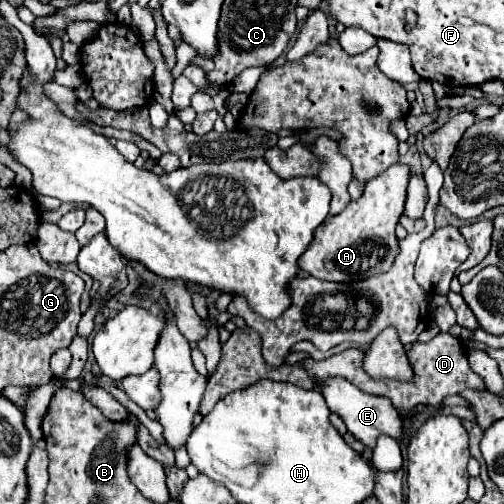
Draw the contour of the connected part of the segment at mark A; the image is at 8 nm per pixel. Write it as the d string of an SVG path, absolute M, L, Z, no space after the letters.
M393 163L385 173L365 185L363 195L351 201L339 215L327 217L315 231L311 245L299 257L299 267L323 281L351 283L387 273L399 255L399 239L395 227L405 209L411 167Z

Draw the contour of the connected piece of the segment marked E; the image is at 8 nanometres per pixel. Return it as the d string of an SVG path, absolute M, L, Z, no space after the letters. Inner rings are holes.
M335 377L329 379L329 383L325 383L321 389L317 389L323 393L323 397L327 399L327 405L331 411L339 413L349 429L349 433L353 433L367 449L373 449L377 439L381 435L389 435L395 441L403 441L403 417L401 413L393 407L389 397L379 397L379 395L369 395L363 393L359 389L355 389L355 385L347 383L347 379L343 377Z

